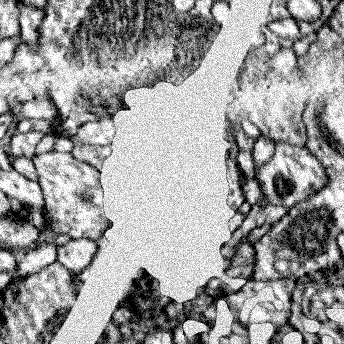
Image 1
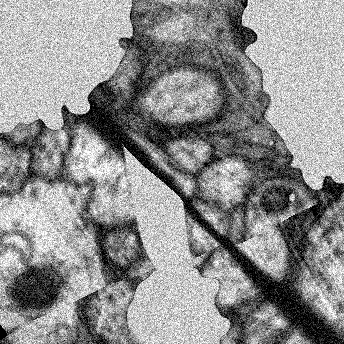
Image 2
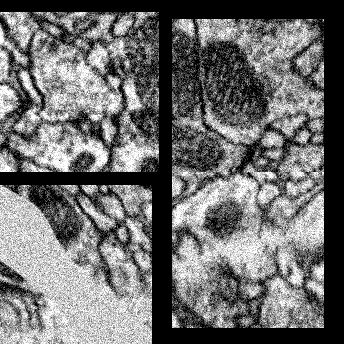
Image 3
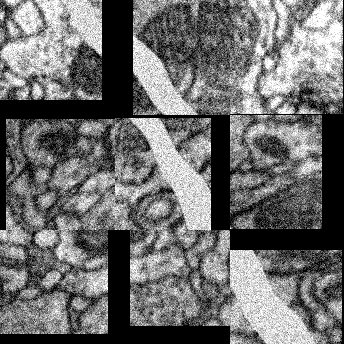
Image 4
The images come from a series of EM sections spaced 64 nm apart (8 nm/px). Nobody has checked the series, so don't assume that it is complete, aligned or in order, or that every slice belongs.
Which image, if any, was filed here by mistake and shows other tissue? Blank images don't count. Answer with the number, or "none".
2

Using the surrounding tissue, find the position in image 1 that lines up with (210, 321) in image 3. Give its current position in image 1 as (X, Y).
(150, 324)

